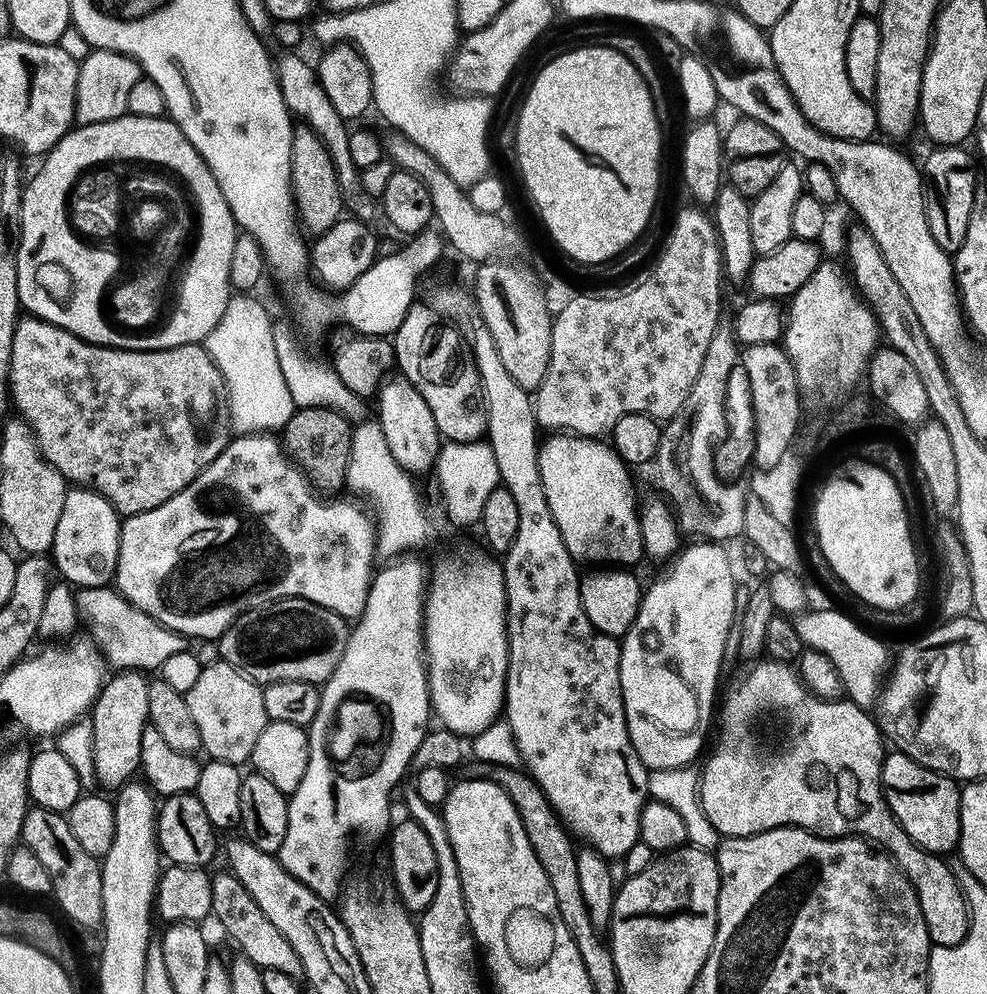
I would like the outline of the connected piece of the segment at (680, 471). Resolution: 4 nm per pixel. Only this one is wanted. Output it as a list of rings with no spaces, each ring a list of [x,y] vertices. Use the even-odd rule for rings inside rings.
[[[726,322],[717,325],[714,337],[710,340],[709,349],[702,360],[701,369],[698,376],[690,388],[686,402],[680,407],[669,420],[663,425],[660,434],[658,454],[654,461],[654,469],[658,476],[660,491],[677,510],[677,524],[679,529],[685,534],[694,534],[696,538],[707,540],[713,543],[726,544],[726,541],[743,535],[743,511],[747,493],[738,492],[731,483],[723,482],[715,474],[713,468],[713,454],[720,443],[727,436],[728,426],[725,418],[725,396],[726,382],[733,366],[739,363],[740,344],[735,337],[733,327]]]

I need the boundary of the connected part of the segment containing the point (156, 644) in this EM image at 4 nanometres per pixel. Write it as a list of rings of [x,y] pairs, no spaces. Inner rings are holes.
[[[115,587],[76,588],[75,597],[79,619],[92,627],[91,635],[104,653],[105,661],[111,667],[113,664],[113,669],[152,674],[160,669],[166,658],[189,651],[189,637],[162,626],[162,622],[150,618],[150,614],[138,610]]]

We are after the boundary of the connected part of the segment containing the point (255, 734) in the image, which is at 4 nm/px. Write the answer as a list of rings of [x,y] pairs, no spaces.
[[[219,658],[213,660],[213,664],[205,663],[201,667],[194,686],[190,686],[190,690],[184,693],[186,706],[190,706],[190,715],[198,725],[201,749],[205,753],[208,751],[207,755],[218,762],[230,762],[237,766],[244,766],[251,761],[254,742],[258,742],[262,730],[268,725],[266,706],[262,703],[264,690],[261,685],[255,684],[246,674],[242,674],[224,660]]]

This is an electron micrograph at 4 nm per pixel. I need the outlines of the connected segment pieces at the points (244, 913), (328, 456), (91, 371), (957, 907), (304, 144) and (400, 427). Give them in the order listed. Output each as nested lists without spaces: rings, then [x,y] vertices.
[[[223,870],[212,876],[210,886],[210,902],[214,920],[224,927],[224,932],[237,944],[239,955],[245,956],[262,970],[278,970],[295,978],[303,977],[304,970],[294,947],[282,936],[278,927],[266,918],[266,914],[258,906],[258,902],[250,896],[242,882],[232,871]]]
[[[297,408],[282,429],[285,452],[303,470],[317,493],[336,494],[345,487],[353,427],[353,421],[329,408]]]
[[[25,315],[16,324],[13,336],[13,346],[10,353],[8,376],[8,391],[10,404],[36,437],[36,447],[44,455],[44,460],[64,476],[69,485],[82,488],[92,488],[98,494],[105,496],[115,506],[121,517],[127,518],[134,514],[142,514],[146,510],[154,510],[154,506],[162,506],[178,490],[185,488],[218,454],[230,439],[230,421],[228,419],[228,391],[224,385],[222,374],[212,360],[207,347],[203,343],[183,344],[173,348],[159,348],[153,352],[135,352],[129,348],[105,348],[103,344],[92,344],[89,340],[78,338],[65,328],[54,326],[37,316]]]
[[[760,658],[751,666],[753,668],[737,684],[730,685],[728,693],[725,696],[723,693],[722,699],[719,701],[718,723],[714,728],[716,745],[713,746],[712,753],[709,754],[708,761],[704,764],[704,770],[702,769],[699,773],[701,808],[710,822],[713,823],[713,826],[717,828],[721,837],[756,836],[760,832],[769,832],[775,828],[799,826],[815,832],[817,836],[827,836],[829,838],[833,836],[858,836],[869,842],[875,842],[883,851],[892,857],[893,862],[902,869],[908,881],[914,886],[916,897],[922,906],[922,914],[926,918],[926,926],[928,927],[928,933],[930,934],[933,945],[945,948],[946,946],[954,946],[955,944],[962,943],[964,937],[968,935],[970,913],[968,911],[968,902],[964,898],[964,891],[960,889],[952,873],[951,863],[943,855],[926,852],[923,848],[919,848],[910,838],[910,834],[906,834],[904,827],[892,815],[892,812],[888,809],[888,803],[884,800],[884,789],[880,786],[880,768],[884,765],[886,747],[884,748],[883,742],[880,741],[882,732],[878,727],[877,721],[873,717],[872,721],[865,709],[858,707],[857,704],[853,704],[847,698],[820,700],[817,696],[813,696],[804,685],[804,681],[801,680],[799,671],[791,663],[776,659]]]
[[[305,124],[297,125],[292,131],[291,188],[297,219],[307,235],[320,235],[341,219],[342,191],[344,190],[337,178],[332,156],[312,128]]]
[[[392,374],[387,377],[380,385],[379,391],[374,397],[374,412],[378,417],[378,421],[382,428],[383,434],[386,436],[386,443],[390,446],[390,454],[394,456],[394,461],[398,462],[398,466],[405,469],[406,472],[417,474],[424,472],[433,467],[436,462],[436,455],[440,453],[442,437],[438,426],[434,422],[434,414],[430,414],[430,406],[426,406],[426,398],[422,398],[422,394],[418,394],[418,390],[413,386],[405,376]]]

